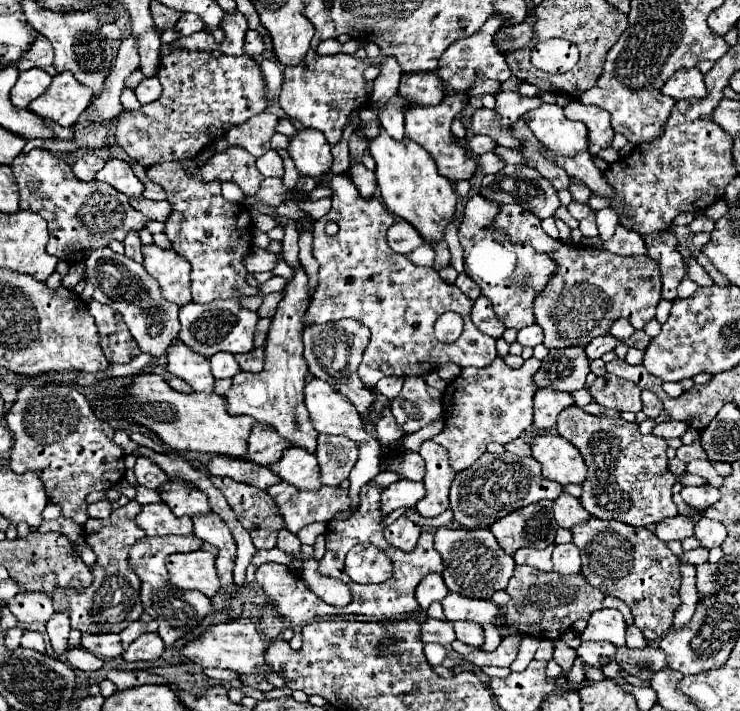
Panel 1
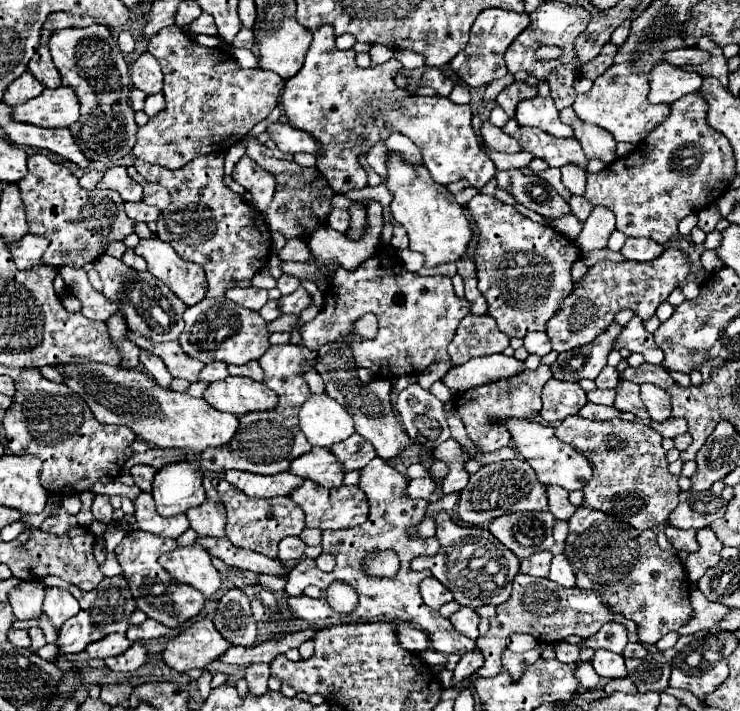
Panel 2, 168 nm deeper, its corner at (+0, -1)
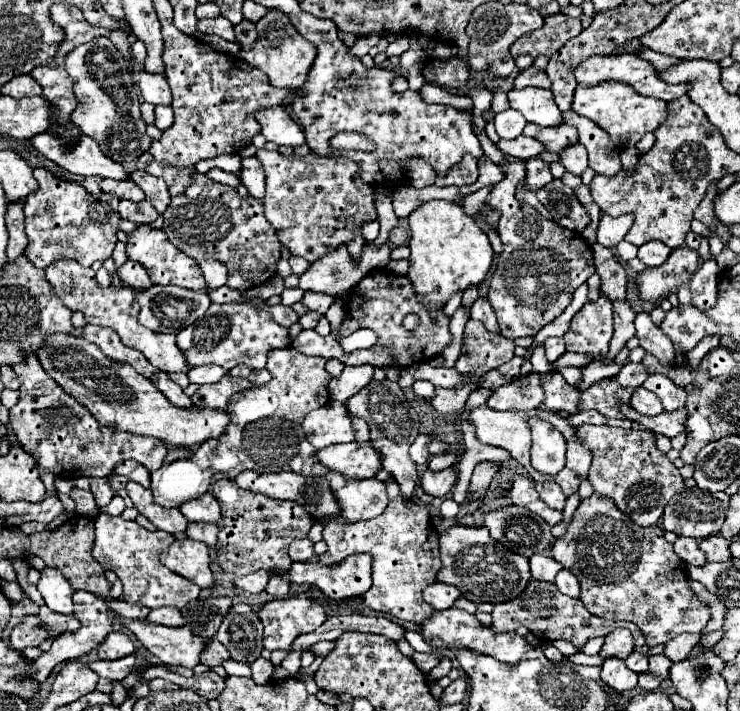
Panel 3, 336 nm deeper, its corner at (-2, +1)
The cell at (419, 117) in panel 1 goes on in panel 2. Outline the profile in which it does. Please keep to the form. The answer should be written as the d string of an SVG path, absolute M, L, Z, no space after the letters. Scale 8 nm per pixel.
M320 26L320 30L314 32L314 40L308 48L304 66L300 72L286 80L286 86L282 90L282 108L290 120L292 126L310 132L320 144L322 154L318 156L318 170L326 176L328 184L334 188L334 192L346 192L352 188L364 188L366 186L366 172L358 164L358 154L366 154L372 144L378 140L386 140L392 132L406 134L422 152L422 160L426 168L430 170L430 176L438 184L450 184L460 178L466 178L470 186L482 188L494 174L496 166L488 158L488 154L480 148L478 138L474 134L474 128L470 124L472 120L472 108L468 104L454 104L450 98L440 96L414 96L408 90L396 88L392 76L396 70L402 68L402 64L396 58L390 58L384 64L370 66L370 68L358 68L354 64L354 50L338 50L334 44L334 32L332 26Z

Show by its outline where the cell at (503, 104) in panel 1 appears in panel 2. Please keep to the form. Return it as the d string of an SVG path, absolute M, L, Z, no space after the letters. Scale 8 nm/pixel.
M514 82L512 86L504 88L504 90L498 94L496 102L498 102L498 106L502 106L502 108L504 108L504 112L506 112L508 116L514 116L516 106L518 106L522 100L536 98L536 94L538 94L538 92L536 92L536 88L526 86L524 82Z

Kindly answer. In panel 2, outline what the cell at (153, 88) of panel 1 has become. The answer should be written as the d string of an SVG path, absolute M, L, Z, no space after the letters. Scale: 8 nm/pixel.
M152 94L152 96L146 96L146 104L144 104L144 112L148 116L154 116L158 114L160 110L164 108L164 94Z

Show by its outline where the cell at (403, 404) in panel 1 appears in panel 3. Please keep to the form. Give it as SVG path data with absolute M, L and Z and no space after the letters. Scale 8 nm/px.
M418 436L416 438L416 442L410 446L410 458L414 460L414 464L418 464L418 466L422 466L422 464L428 464L428 460L430 460L430 454L428 454L428 442L432 440L432 436Z

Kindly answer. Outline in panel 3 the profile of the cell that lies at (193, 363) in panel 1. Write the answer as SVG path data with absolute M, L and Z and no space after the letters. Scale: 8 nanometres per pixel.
M56 260L54 264L46 266L44 272L46 272L46 280L50 282L50 286L58 294L58 298L72 312L82 312L86 316L88 324L112 328L120 336L124 346L140 350L146 356L146 360L162 372L188 372L190 370L184 354L176 346L174 334L152 332L138 322L140 308L138 308L138 302L134 298L134 292L130 292L128 288L112 288L112 286L102 288L96 282L96 272L92 268L80 266L76 260Z

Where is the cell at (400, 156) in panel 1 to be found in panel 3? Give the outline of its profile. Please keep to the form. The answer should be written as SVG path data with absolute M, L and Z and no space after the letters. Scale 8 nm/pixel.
M430 200L420 204L410 216L410 268L406 276L414 284L414 292L430 312L438 312L456 292L466 292L470 286L480 286L492 266L494 250L488 236L478 224L464 214L454 202Z

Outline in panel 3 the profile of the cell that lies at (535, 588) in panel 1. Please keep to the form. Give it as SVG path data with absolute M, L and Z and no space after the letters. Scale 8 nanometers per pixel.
M530 580L530 584L526 586L526 590L508 602L496 604L492 610L492 628L494 632L508 632L508 630L516 630L518 626L526 626L534 636L538 636L540 640L568 640L572 642L578 650L584 648L584 644L590 638L596 636L606 636L610 634L614 628L628 628L634 636L634 646L642 648L644 646L644 636L642 632L632 624L632 622L608 622L604 618L592 616L584 604L576 598L564 596L558 592L558 588L550 582L538 582L538 580Z

